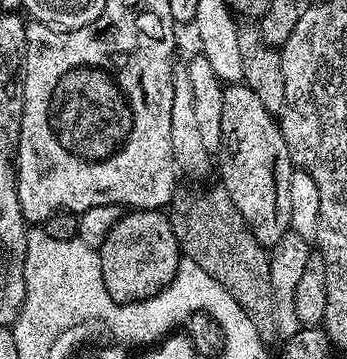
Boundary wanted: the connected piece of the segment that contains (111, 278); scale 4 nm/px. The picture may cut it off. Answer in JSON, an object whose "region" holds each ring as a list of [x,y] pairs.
{"region":[[[131,209],[121,214],[97,250],[105,289],[118,303],[134,303],[136,299],[148,299],[151,295],[156,295],[162,287],[169,285],[169,281],[177,273],[181,258],[179,242],[177,237],[173,237],[173,225],[167,220],[167,216],[162,210]]]}

